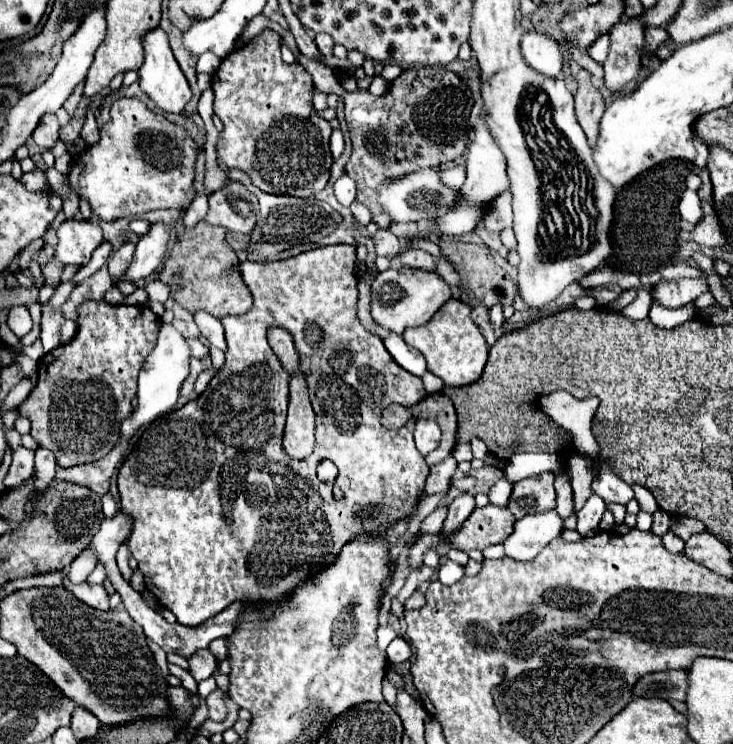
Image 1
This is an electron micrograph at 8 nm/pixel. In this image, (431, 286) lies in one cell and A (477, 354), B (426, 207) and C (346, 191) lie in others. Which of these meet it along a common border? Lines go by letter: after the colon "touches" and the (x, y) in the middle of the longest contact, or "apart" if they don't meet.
A: touches (430, 318)
B: apart
C: apart

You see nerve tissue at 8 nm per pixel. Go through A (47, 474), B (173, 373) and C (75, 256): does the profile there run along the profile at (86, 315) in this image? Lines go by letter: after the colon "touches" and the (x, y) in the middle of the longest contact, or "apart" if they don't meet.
A: touches (52, 451)
B: touches (146, 359)
C: apart

